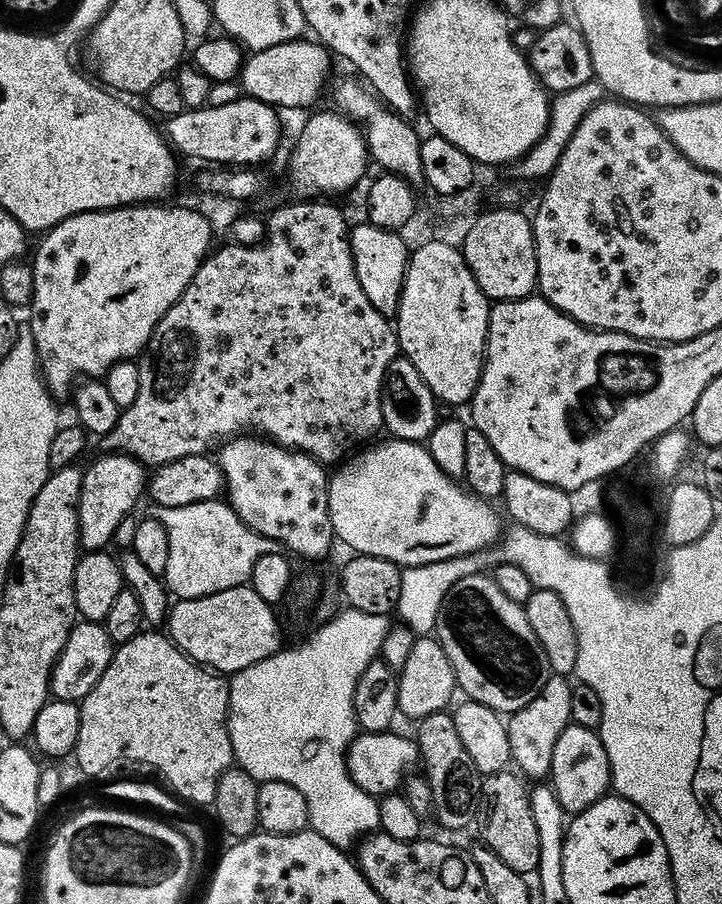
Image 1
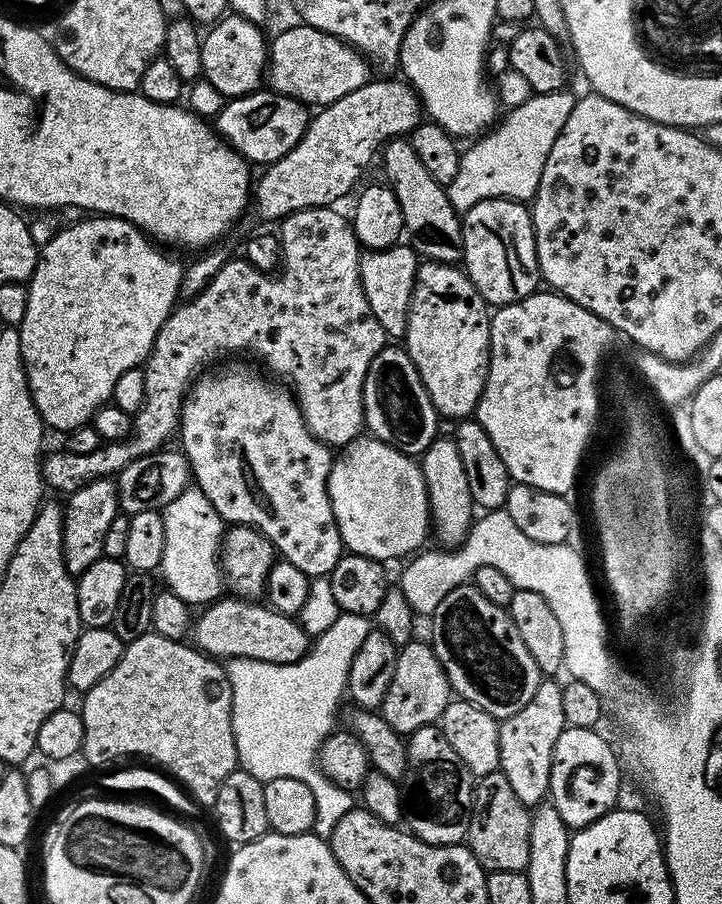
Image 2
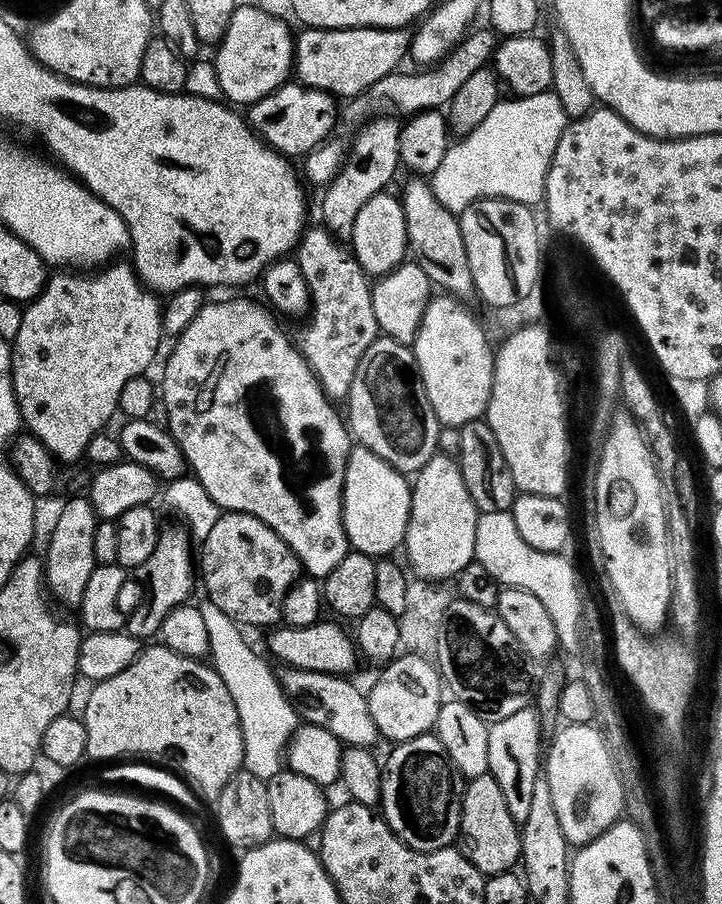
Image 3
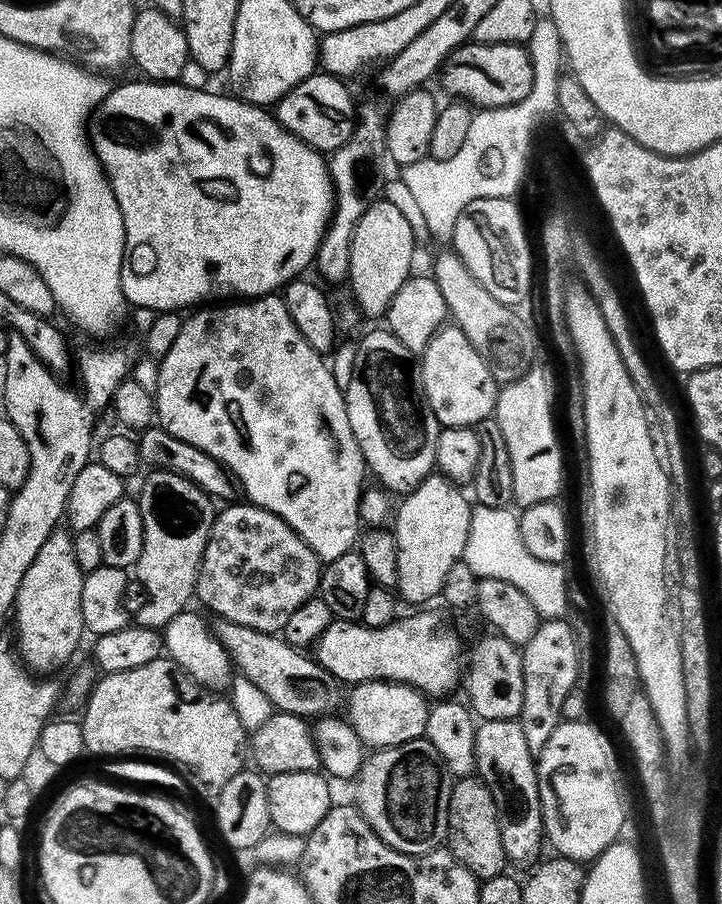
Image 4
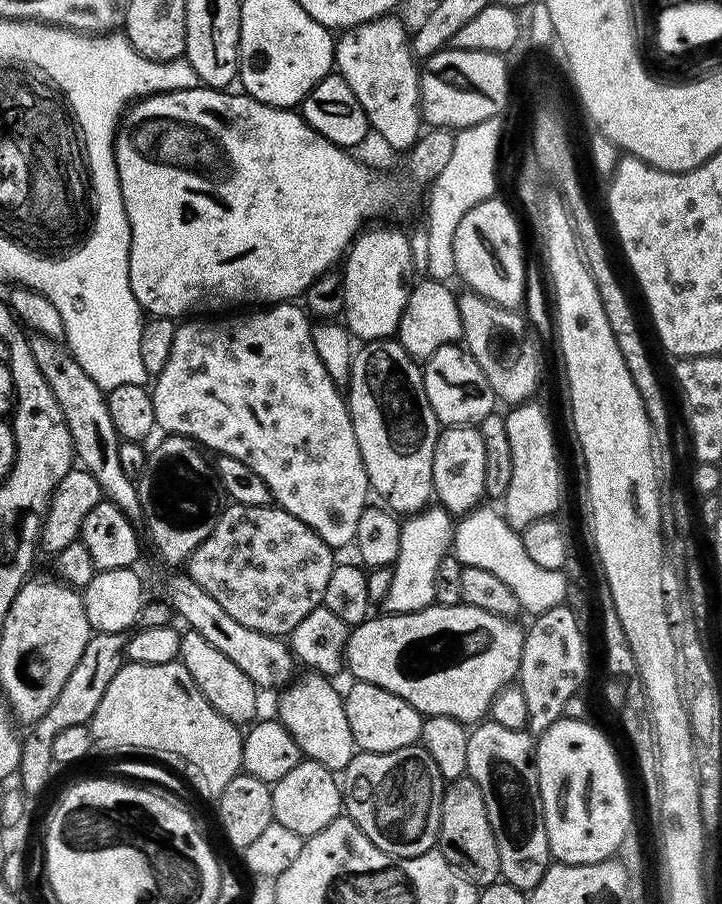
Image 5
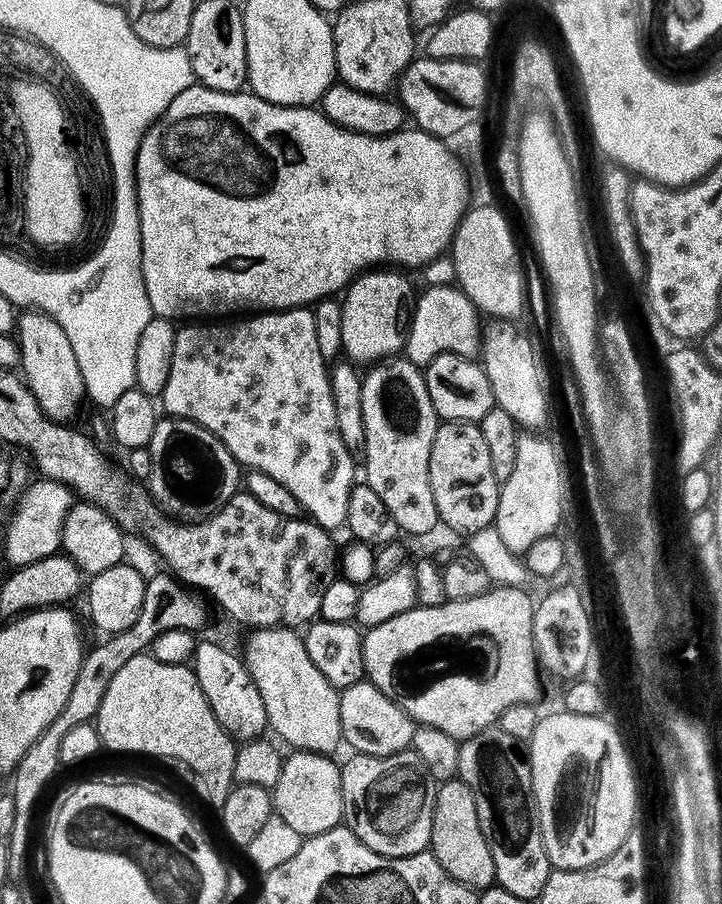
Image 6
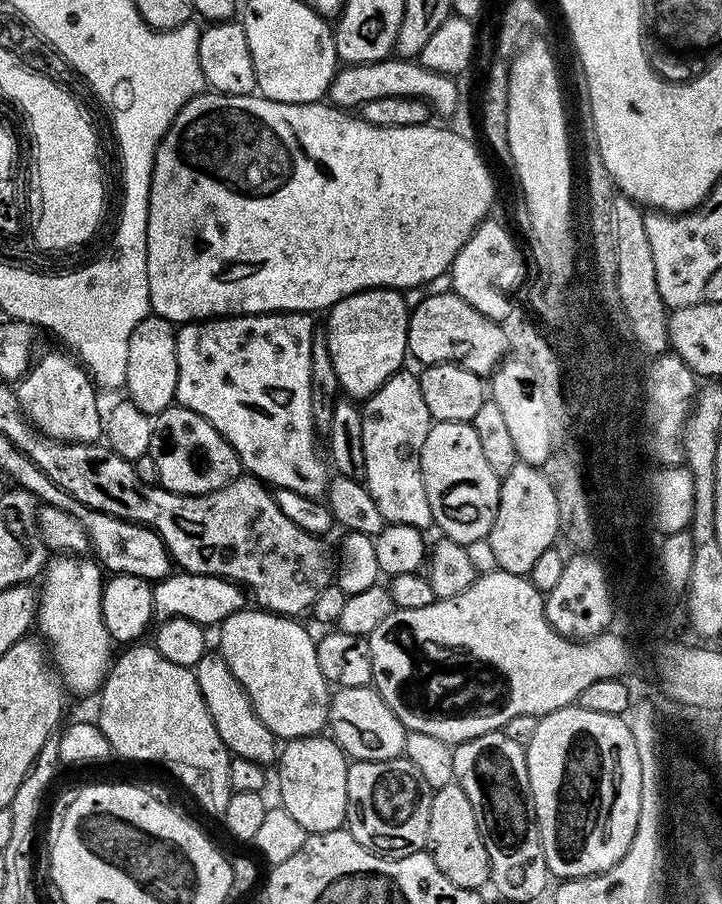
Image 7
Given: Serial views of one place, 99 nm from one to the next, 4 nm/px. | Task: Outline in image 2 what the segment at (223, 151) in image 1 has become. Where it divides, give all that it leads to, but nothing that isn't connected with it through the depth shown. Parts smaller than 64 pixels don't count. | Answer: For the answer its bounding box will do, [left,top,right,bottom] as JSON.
[214,90,309,166]

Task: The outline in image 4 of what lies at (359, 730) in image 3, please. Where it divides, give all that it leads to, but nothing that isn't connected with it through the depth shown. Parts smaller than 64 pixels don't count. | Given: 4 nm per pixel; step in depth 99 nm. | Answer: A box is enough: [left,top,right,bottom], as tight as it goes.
[213,619,342,718]

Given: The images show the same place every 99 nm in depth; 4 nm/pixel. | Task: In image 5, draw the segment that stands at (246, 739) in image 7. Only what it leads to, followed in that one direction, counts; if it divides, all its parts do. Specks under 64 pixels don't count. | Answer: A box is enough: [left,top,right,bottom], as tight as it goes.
[179,630,261,726]

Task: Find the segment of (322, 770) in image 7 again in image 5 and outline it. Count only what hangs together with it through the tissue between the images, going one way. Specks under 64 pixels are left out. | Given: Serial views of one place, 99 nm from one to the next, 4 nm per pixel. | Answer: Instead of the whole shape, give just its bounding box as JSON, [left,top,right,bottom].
[271,759,342,838]

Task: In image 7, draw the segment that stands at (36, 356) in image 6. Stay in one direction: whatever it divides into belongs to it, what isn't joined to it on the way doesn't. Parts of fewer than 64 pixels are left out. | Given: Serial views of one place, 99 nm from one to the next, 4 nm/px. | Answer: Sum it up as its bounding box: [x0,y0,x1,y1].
[15,352,104,444]

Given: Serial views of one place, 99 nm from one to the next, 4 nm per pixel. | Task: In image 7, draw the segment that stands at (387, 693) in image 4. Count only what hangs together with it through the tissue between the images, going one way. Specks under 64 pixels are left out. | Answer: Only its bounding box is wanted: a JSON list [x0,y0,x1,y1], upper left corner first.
[327,686,405,760]

